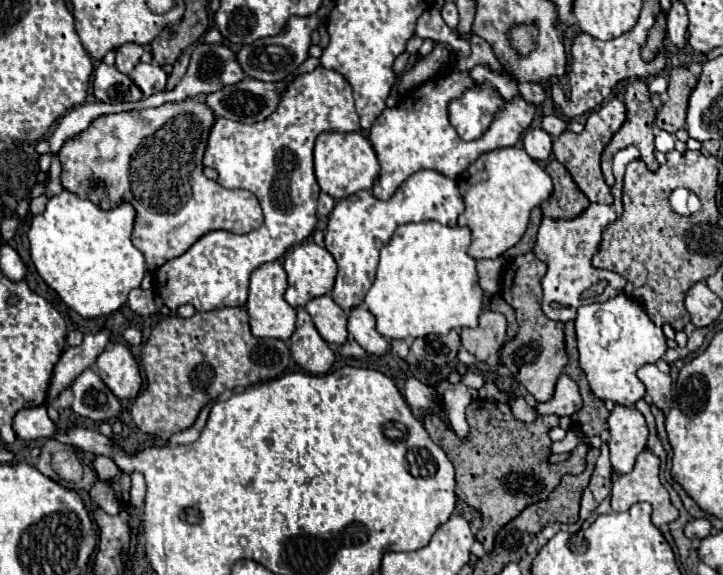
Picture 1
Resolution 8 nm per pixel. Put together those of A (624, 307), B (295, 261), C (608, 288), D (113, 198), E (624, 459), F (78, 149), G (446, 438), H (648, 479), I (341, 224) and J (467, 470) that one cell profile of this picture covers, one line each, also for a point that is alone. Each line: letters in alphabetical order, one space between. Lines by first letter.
A
B
C
D F
E
G J
H
I

